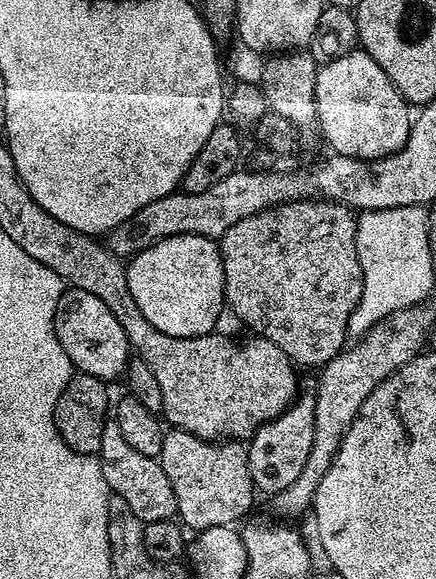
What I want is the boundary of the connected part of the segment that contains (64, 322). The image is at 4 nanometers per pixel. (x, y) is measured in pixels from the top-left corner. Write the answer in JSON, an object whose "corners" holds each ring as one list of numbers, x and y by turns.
{"corners":[[66,287,55,310,55,334,59,338,59,346,67,350,67,358,71,358,77,372,86,372,106,382,126,375,131,359,129,339,127,334,123,334,123,326,119,326,119,318,115,318,115,314,95,298,95,294]]}

